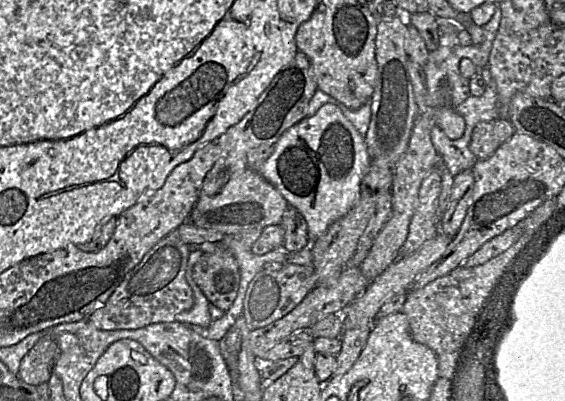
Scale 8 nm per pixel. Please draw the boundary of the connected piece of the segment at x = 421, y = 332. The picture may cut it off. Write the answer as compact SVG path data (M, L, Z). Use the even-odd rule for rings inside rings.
M524 233L509 249L485 264L470 268L458 267L422 288L408 291L402 313L408 318L413 340L429 347L437 355L438 377L452 379L460 348L474 324L478 310L505 267L529 238L530 235Z

